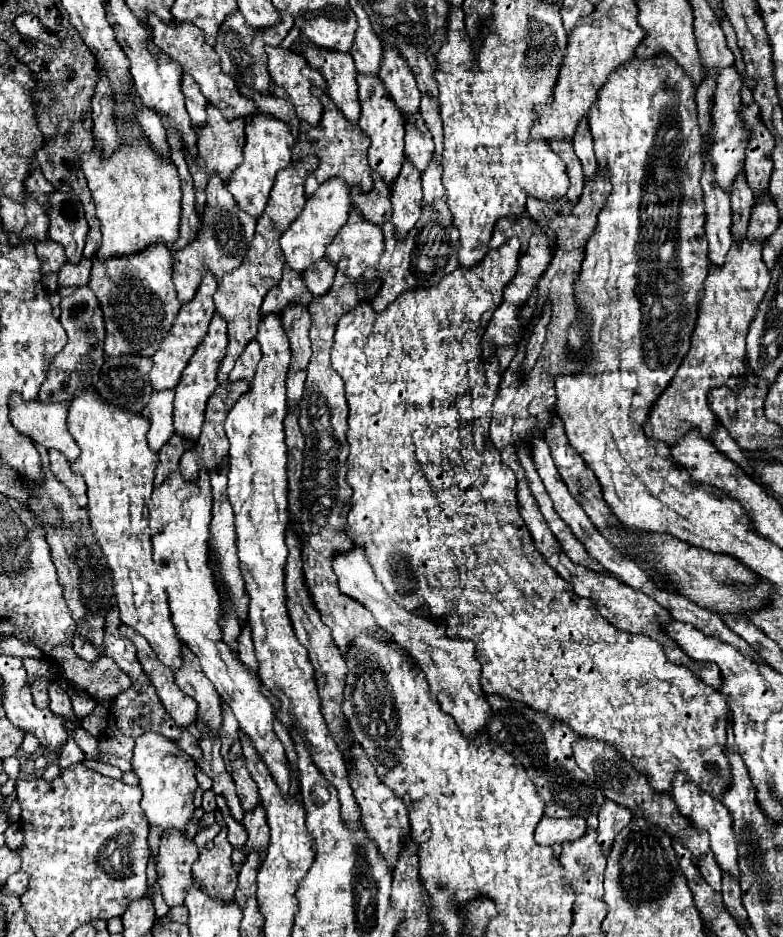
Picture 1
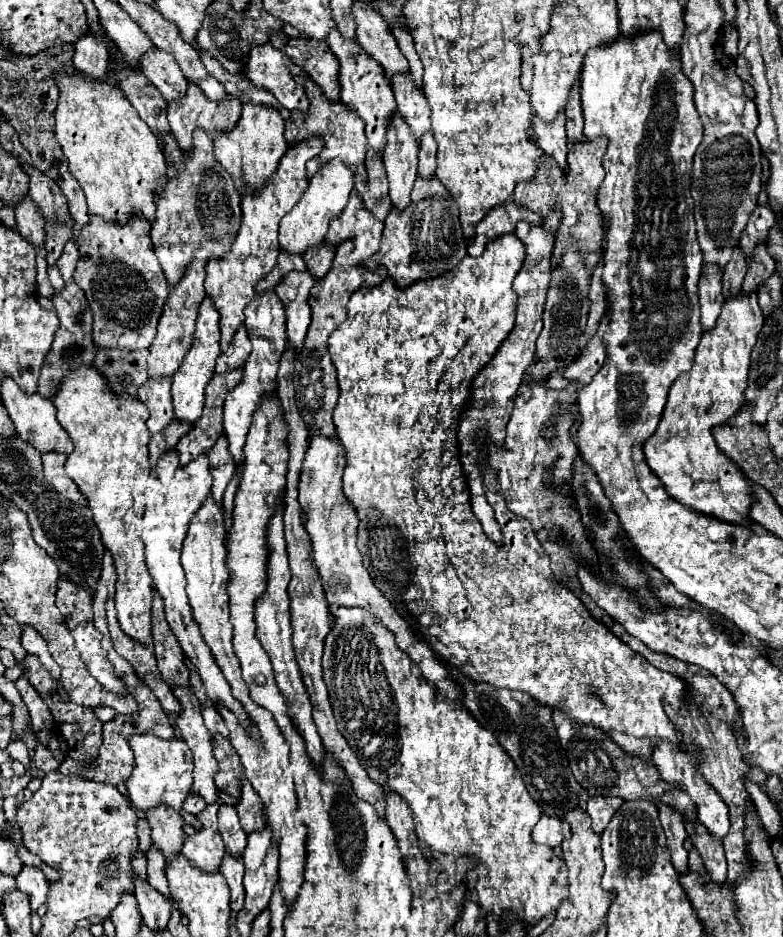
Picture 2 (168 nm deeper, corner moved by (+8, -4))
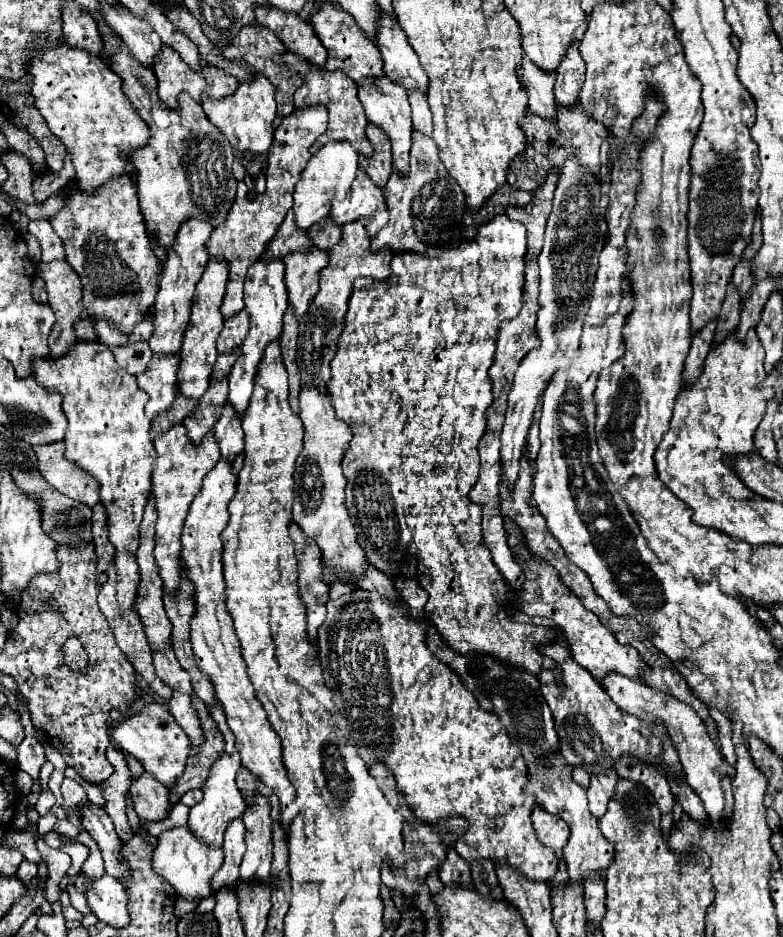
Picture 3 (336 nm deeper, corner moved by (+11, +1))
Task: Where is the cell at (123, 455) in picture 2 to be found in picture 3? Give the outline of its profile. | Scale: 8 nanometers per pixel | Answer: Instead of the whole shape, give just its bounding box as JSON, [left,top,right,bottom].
[31,340,155,608]

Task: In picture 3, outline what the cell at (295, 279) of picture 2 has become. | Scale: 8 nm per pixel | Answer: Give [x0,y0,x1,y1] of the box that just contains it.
[283,246,329,316]

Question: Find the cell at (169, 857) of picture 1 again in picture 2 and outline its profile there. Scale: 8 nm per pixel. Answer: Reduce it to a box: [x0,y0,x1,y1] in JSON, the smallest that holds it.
[146,805,186,863]

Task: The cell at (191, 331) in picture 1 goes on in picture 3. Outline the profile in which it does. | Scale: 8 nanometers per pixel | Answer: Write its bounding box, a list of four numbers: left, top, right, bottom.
[149,220,213,354]

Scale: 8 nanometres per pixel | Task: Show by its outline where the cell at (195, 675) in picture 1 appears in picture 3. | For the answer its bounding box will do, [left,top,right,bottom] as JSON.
[135,496,171,648]

